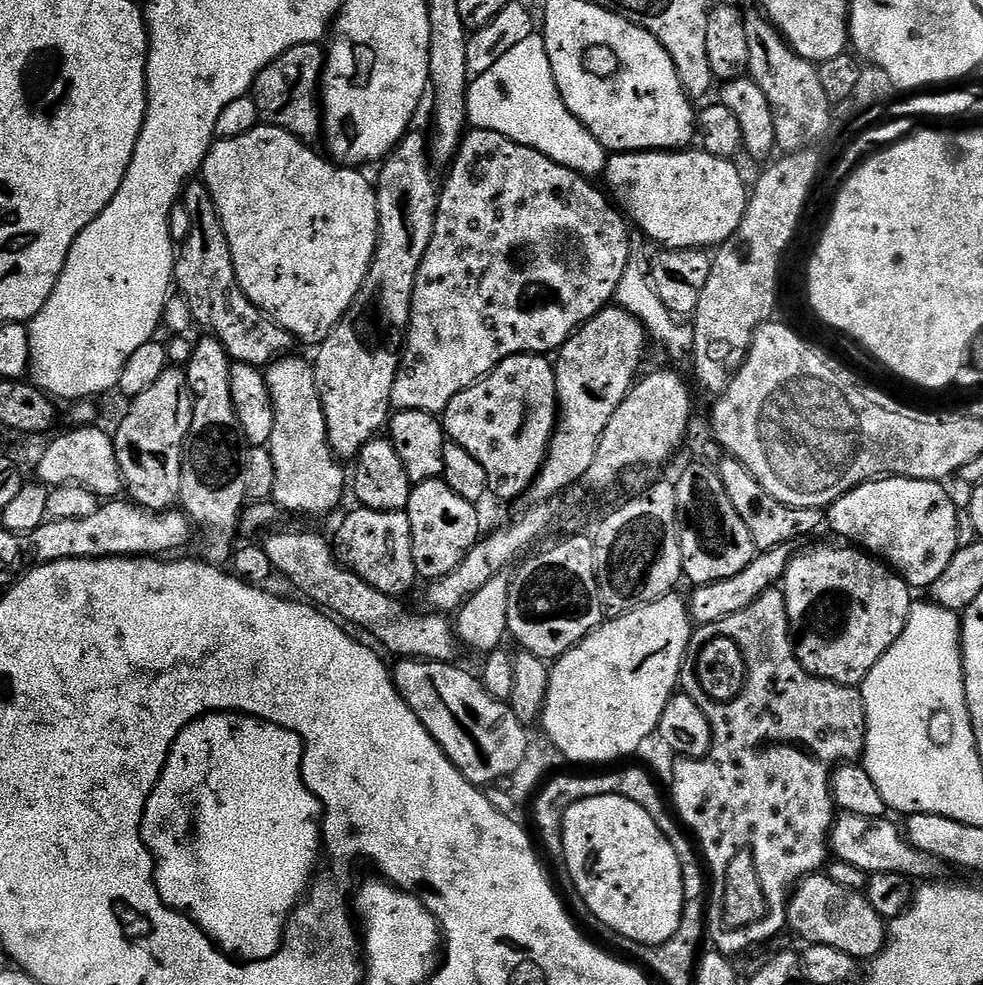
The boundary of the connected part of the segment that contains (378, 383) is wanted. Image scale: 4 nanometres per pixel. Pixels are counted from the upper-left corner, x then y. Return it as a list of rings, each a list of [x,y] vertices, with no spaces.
[[[416,131],[403,136],[382,164],[376,188],[380,237],[366,282],[338,326],[315,349],[316,388],[326,414],[328,441],[344,462],[355,461],[366,442],[377,439],[390,419],[392,387],[412,313],[414,278],[436,221],[438,180],[436,184],[432,177],[429,141],[425,133]]]

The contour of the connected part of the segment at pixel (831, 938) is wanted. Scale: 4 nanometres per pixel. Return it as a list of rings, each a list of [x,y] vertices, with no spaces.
[[[827,874],[807,876],[800,881],[788,901],[788,924],[800,932],[804,942],[834,946],[834,950],[850,954],[857,962],[871,961],[886,943],[886,922],[870,906],[867,895],[838,886]]]

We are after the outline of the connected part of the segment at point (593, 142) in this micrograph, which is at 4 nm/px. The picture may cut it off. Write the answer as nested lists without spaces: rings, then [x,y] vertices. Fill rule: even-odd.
[[[533,34],[519,42],[518,46],[511,47],[486,74],[469,83],[468,123],[473,129],[494,130],[522,146],[530,146],[546,154],[546,158],[589,178],[596,178],[610,164],[609,153],[598,142],[598,138],[594,138],[594,134],[590,134],[590,130],[586,130],[586,126],[582,126],[582,122],[570,114],[566,102],[562,102],[560,91],[554,82],[550,54],[546,54],[546,42],[540,34]]]

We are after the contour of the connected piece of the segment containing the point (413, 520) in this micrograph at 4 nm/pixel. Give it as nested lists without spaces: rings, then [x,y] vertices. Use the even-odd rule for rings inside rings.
[[[444,479],[427,480],[415,485],[406,509],[410,518],[410,534],[414,550],[414,566],[421,581],[440,580],[450,574],[466,558],[466,554],[481,539],[477,505],[458,498]]]

